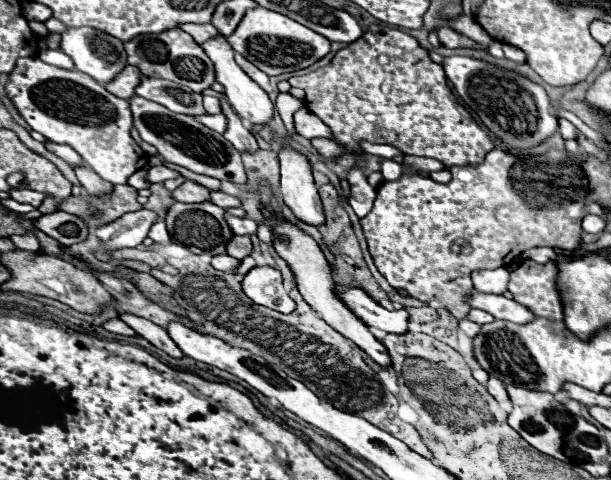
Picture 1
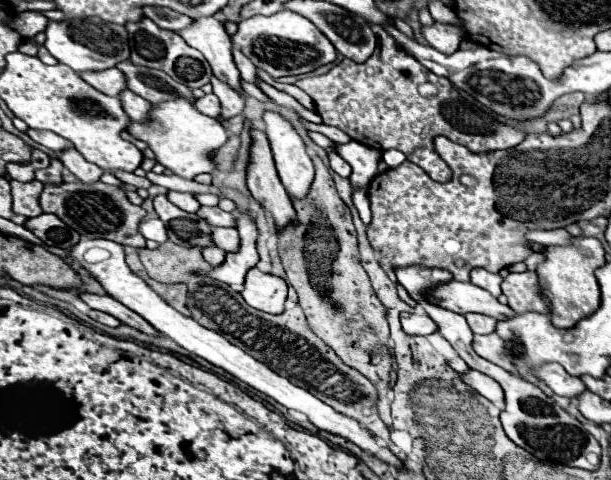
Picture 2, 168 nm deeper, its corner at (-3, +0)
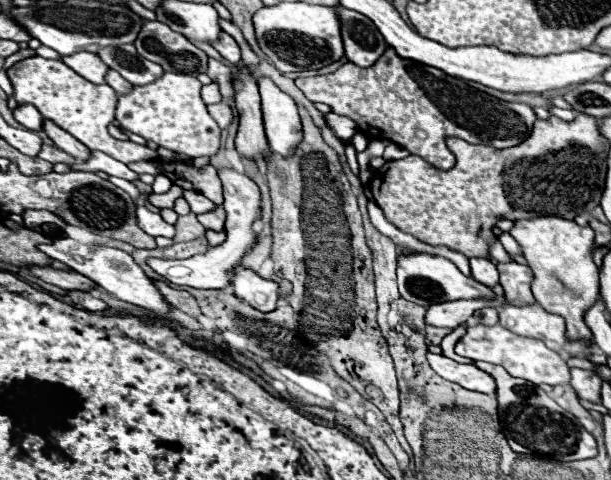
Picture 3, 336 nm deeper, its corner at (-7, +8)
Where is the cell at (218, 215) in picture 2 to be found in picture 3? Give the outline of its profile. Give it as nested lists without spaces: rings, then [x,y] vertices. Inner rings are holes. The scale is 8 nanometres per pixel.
[[[185,190],[183,198],[191,206],[191,212],[195,212],[195,214],[203,214],[203,212],[209,212],[215,208],[215,204],[211,200],[207,200],[203,194],[197,194],[195,190]]]

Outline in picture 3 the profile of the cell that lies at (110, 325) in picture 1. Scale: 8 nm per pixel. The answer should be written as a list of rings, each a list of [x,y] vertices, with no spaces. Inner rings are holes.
[[[67,292],[67,296],[71,298],[71,302],[77,306],[77,308],[83,308],[83,310],[91,310],[91,312],[103,312],[107,308],[107,304],[99,298],[95,298],[93,294],[89,292]]]

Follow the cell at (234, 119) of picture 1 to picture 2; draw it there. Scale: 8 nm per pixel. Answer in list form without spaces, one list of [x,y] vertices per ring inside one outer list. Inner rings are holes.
[[[215,76],[211,78],[211,84],[213,84],[213,94],[221,100],[221,118],[229,120],[229,118],[237,116],[239,112],[243,112],[245,98],[241,94],[237,94],[233,88],[229,88],[225,82],[217,80]]]

